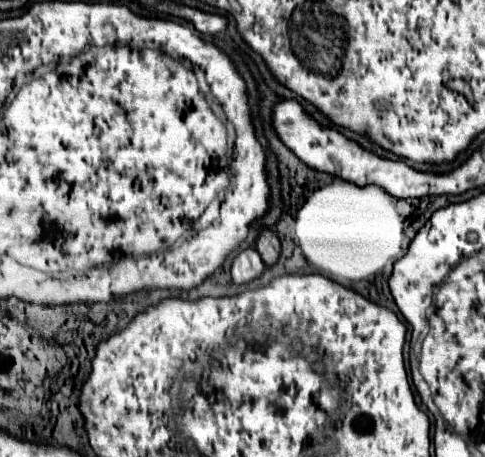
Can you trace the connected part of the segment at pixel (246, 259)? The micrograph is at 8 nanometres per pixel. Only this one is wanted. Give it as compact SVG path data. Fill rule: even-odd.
M246 249L236 255L232 263L232 281L236 285L246 285L264 273L264 263L256 249Z

